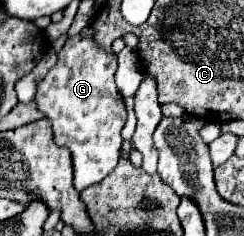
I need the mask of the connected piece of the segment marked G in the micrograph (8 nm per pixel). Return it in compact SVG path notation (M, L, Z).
M74 35L58 51L56 65L38 83L34 103L52 121L54 143L68 147L74 163L74 187L84 191L100 183L118 163L120 131L126 123L126 105L114 83L118 57L94 43L92 37Z

